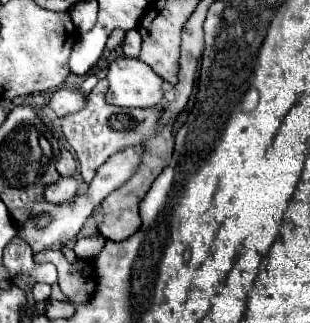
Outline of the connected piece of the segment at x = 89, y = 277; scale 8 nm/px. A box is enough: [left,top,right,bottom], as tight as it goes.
[35,250,97,306]

